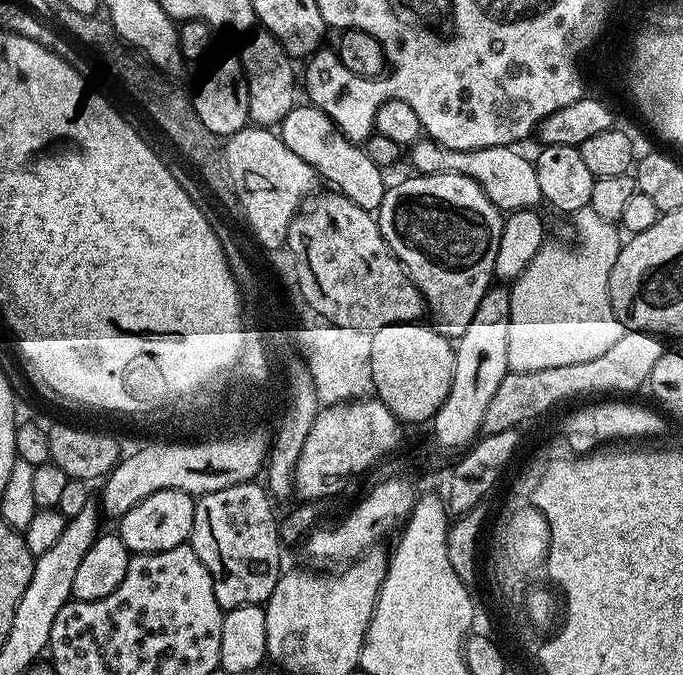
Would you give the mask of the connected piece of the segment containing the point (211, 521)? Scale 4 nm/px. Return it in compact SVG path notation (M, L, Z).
M249 482L226 486L222 490L214 490L196 500L194 510L194 526L190 543L194 554L202 558L202 566L210 570L210 578L214 582L214 598L218 598L218 606L225 610L246 606L247 604L263 605L270 598L274 586L280 583L280 529L277 513L272 513L274 501L263 483Z

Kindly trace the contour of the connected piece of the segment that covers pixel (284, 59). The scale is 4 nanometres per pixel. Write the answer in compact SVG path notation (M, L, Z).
M263 30L257 31L256 34L257 36L245 46L244 53L240 52L238 56L248 84L248 119L256 126L279 126L297 103L298 72L296 76L295 70L292 69L293 57L284 51L284 47L273 36Z

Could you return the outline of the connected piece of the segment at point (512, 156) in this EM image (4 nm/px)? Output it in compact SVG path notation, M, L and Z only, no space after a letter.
M427 138L417 140L410 148L410 152L412 152L412 164L416 167L413 169L419 175L429 176L430 174L438 174L439 172L457 172L466 178L474 178L474 182L478 182L478 186L482 186L486 198L490 198L490 202L494 202L494 206L504 214L535 209L537 207L536 203L541 203L542 200L540 187L538 186L536 165L529 157L527 160L519 152L520 150L516 146L486 146L482 150L450 150L438 143L437 140Z

